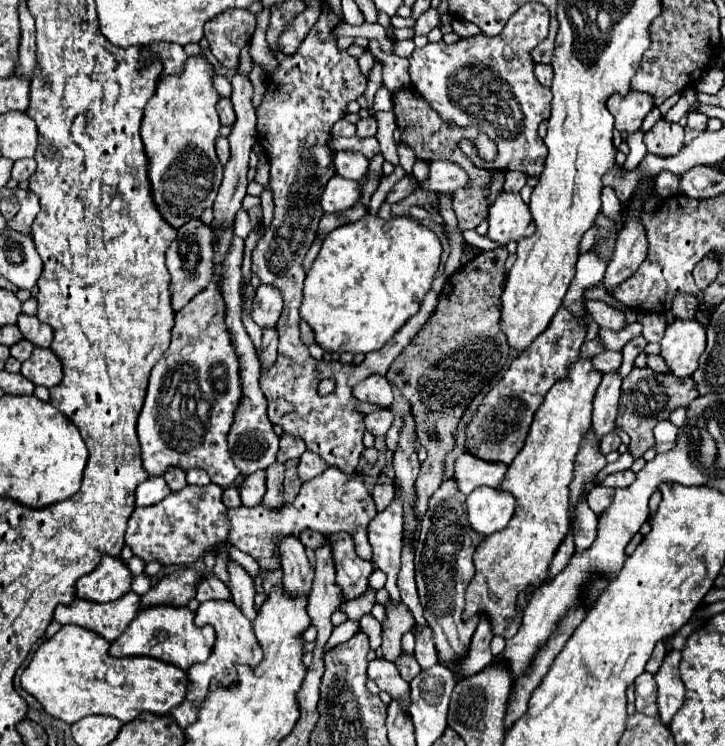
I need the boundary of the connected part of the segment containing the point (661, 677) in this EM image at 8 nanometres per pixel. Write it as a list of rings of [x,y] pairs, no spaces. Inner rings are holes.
[[[668,651],[660,671],[656,673],[660,721],[664,725],[670,725],[672,717],[678,713],[678,709],[684,703],[684,685],[682,679],[678,677],[678,665],[680,665],[680,653]]]

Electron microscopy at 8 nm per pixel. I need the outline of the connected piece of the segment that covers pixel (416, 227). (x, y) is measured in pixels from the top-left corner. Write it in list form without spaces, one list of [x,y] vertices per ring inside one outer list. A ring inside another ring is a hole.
[[[366,213],[360,221],[342,225],[326,235],[322,249],[306,273],[304,303],[300,317],[314,329],[316,343],[328,351],[370,353],[380,349],[390,337],[418,313],[424,295],[430,291],[440,265],[442,243],[438,235],[412,217],[380,219]]]

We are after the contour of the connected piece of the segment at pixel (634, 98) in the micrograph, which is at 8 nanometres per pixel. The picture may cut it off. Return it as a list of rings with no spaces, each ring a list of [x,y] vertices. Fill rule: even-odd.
[[[630,91],[628,95],[614,95],[608,99],[608,111],[614,115],[616,119],[616,129],[618,131],[636,131],[644,117],[650,113],[650,109],[654,107],[654,97],[650,97],[648,93],[638,93],[638,91]]]

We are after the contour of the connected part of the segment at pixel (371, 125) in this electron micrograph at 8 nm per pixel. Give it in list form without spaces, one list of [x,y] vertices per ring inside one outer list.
[[[360,119],[356,123],[356,135],[358,137],[368,137],[368,135],[376,135],[376,119]]]

